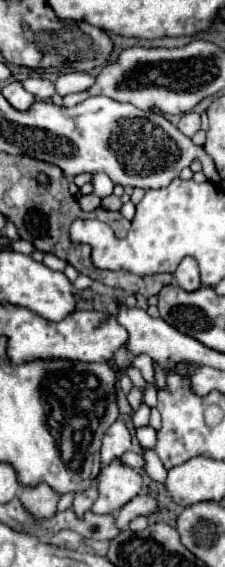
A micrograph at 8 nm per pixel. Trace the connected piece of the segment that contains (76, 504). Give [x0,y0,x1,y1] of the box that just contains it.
[73,486,97,514]

